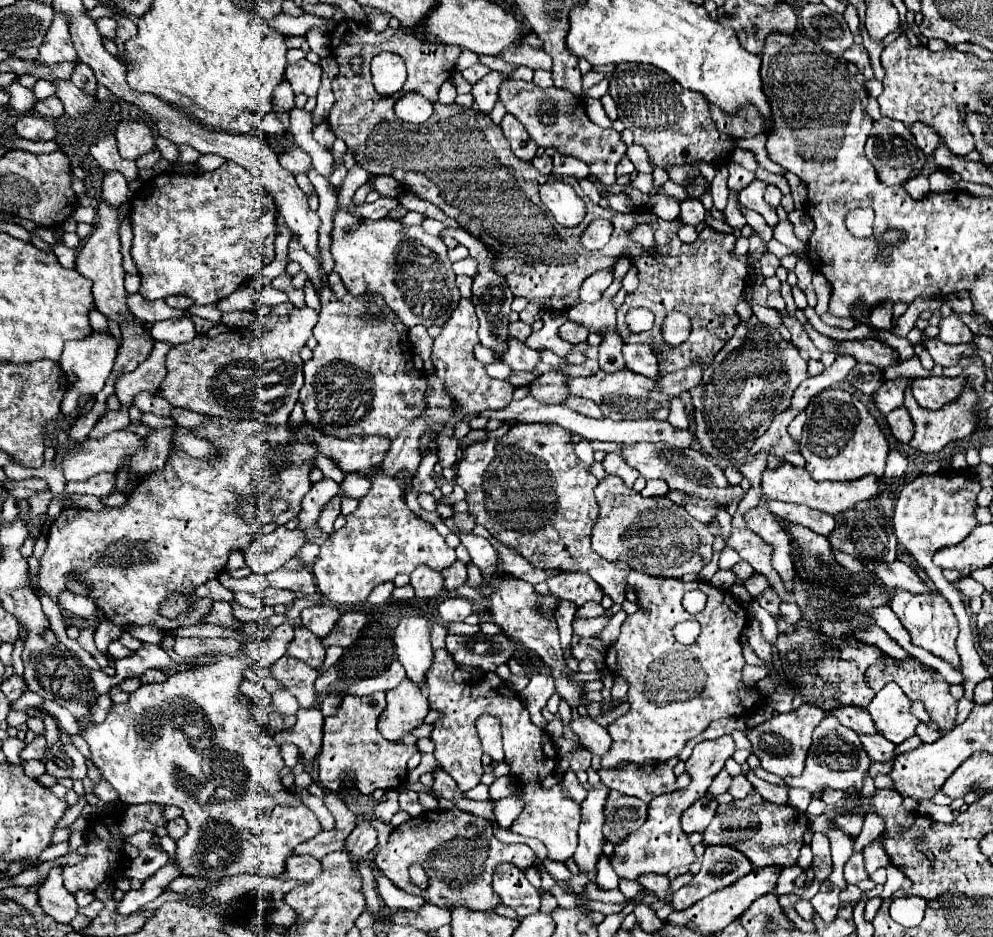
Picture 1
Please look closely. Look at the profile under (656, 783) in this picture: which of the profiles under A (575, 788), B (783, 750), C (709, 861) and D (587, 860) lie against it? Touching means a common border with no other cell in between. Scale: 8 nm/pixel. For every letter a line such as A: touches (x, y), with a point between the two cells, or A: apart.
A: apart
B: apart
C: apart
D: touches (605, 785)

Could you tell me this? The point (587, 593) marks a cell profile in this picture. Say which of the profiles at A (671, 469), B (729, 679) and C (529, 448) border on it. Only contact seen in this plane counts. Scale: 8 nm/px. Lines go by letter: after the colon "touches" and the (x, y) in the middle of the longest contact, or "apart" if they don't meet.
A: apart
B: apart
C: touches (588, 575)

